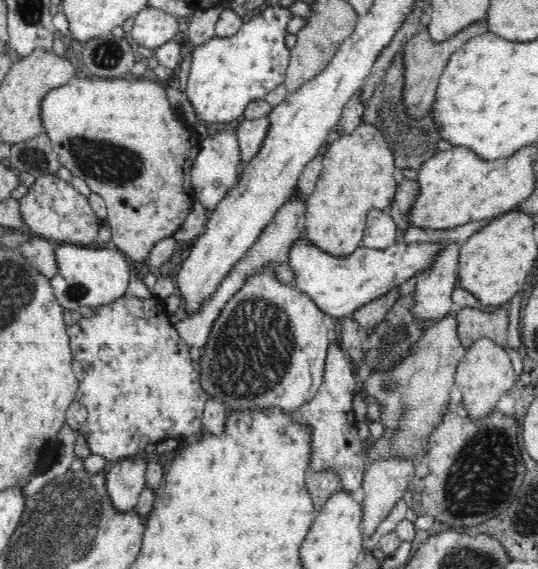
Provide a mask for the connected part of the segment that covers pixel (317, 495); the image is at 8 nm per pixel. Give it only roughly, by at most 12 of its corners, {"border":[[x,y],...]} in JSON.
{"border":[[334,470],[307,473],[306,488],[314,503],[313,517],[342,489]]}

